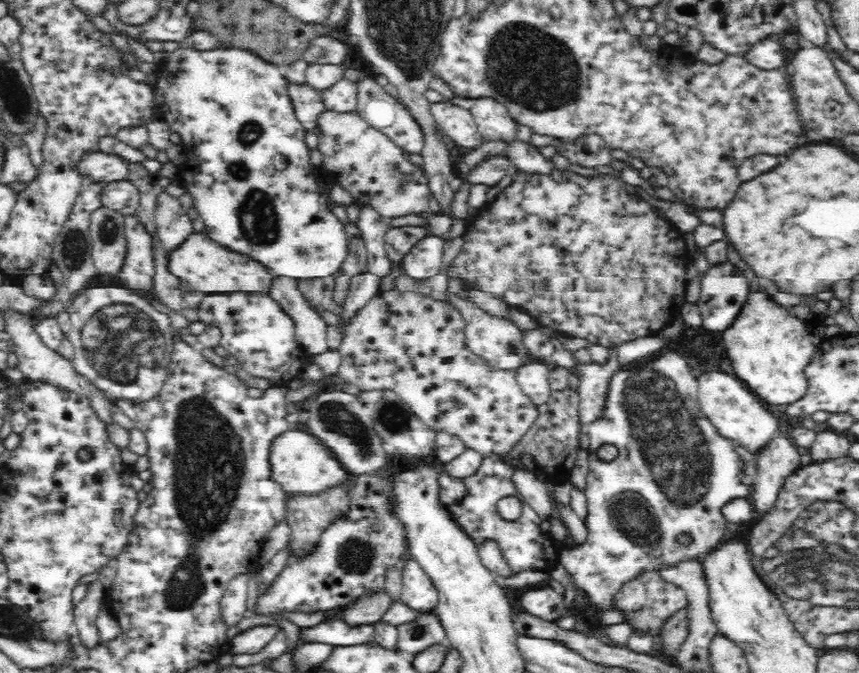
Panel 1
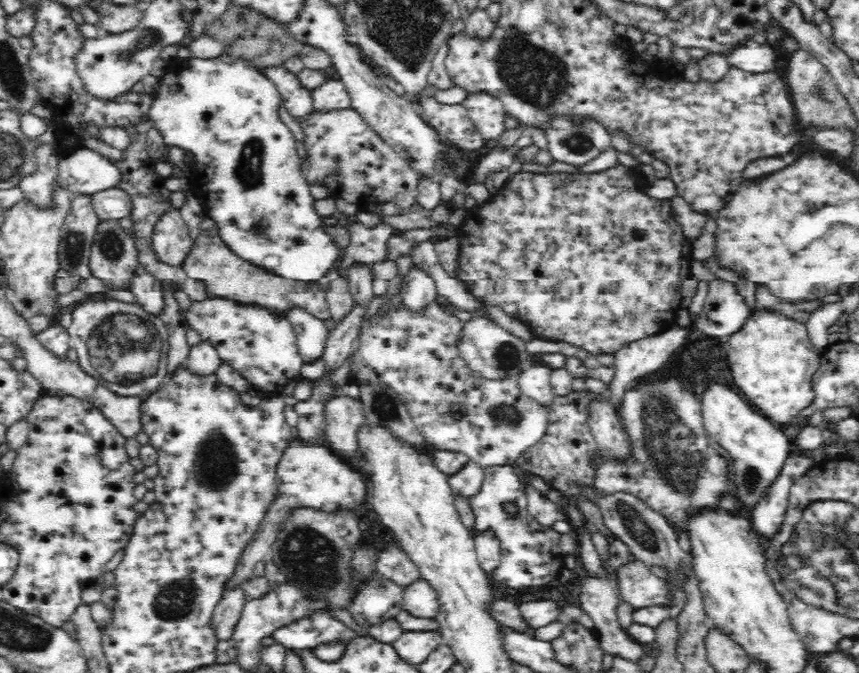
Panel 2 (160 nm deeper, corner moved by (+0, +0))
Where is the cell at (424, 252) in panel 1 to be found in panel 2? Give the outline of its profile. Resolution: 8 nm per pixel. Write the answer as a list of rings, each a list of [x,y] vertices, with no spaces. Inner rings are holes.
[[[412,266],[402,282],[400,302],[412,311],[422,310],[428,303],[436,302],[437,288],[430,273],[421,266]]]

